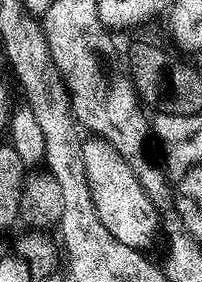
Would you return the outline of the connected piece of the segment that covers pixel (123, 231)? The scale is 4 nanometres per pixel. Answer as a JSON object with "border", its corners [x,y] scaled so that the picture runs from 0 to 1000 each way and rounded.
{"border":[[[436,493],[416,507],[416,589],[446,656],[446,691],[465,713],[465,748],[485,777],[505,777],[505,805],[525,805],[525,819],[545,819],[545,833],[564,833],[584,862],[624,862],[624,876],[733,890],[752,851],[782,840],[802,773],[757,741],[723,684],[703,677],[624,564],[604,564],[604,550],[584,550],[584,535],[564,535],[564,521],[545,521],[535,500]]]}

